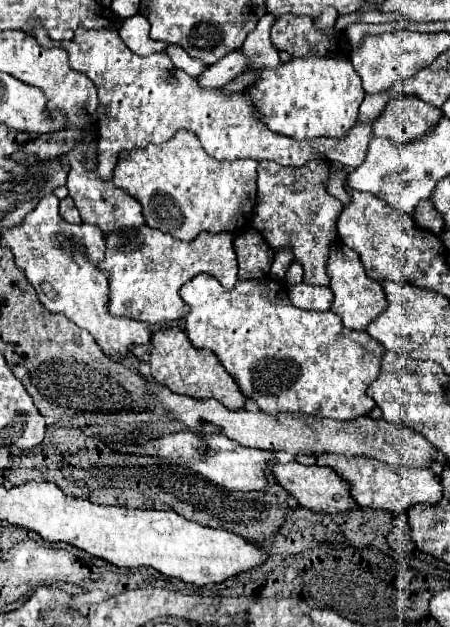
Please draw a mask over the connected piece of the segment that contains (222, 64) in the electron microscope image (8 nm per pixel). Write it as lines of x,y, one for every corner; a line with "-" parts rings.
240,49
228,53
222,61
216,61
202,73
202,77
196,77
196,81
206,89
218,89
230,83
234,77
238,77
242,71
246,71
246,57

